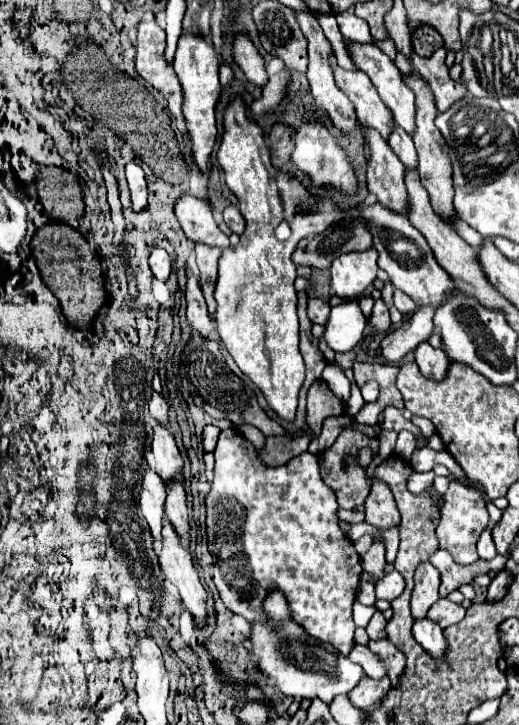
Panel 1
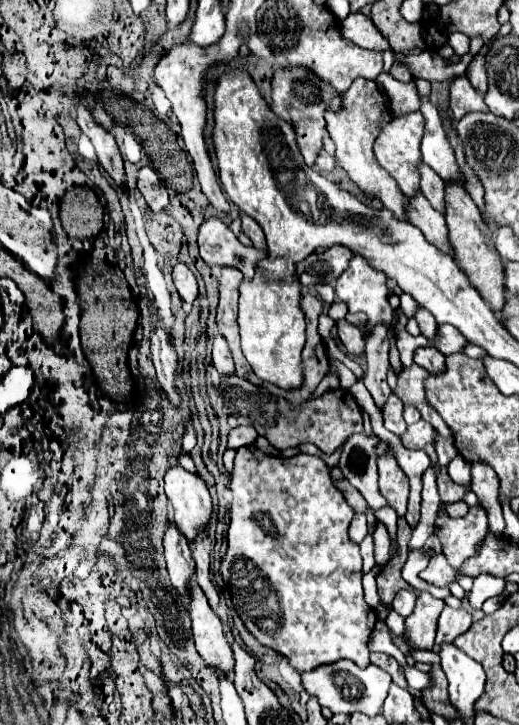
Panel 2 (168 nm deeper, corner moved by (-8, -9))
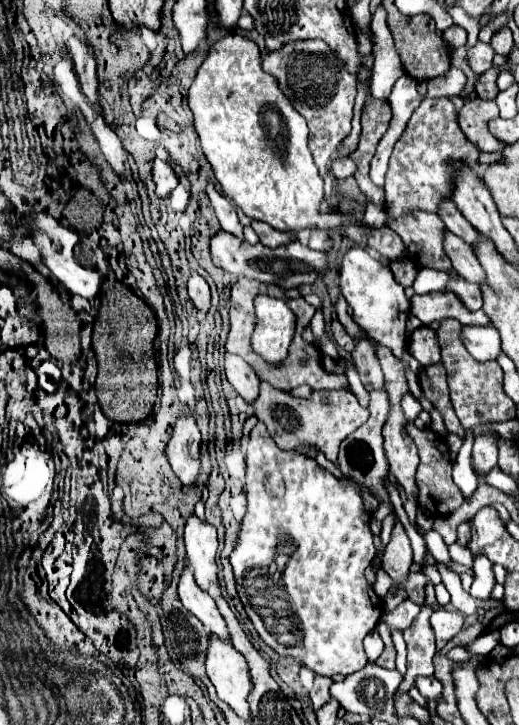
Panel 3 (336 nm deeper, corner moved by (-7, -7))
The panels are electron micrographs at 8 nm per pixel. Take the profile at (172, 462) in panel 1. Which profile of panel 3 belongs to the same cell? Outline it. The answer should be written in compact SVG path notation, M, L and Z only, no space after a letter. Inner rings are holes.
M190 514L184 522L184 544L196 582L200 588L208 590L210 584L218 580L216 528L206 520L200 520L196 514Z

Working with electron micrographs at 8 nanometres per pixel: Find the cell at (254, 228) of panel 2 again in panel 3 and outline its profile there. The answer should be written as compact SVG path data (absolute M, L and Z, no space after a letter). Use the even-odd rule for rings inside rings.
M254 220L252 222L252 228L258 234L260 242L264 246L270 246L270 248L278 248L280 244L286 244L286 242L292 242L294 240L294 236L284 236L284 232L278 232L278 230L274 230L272 226L268 226L264 222L256 222Z

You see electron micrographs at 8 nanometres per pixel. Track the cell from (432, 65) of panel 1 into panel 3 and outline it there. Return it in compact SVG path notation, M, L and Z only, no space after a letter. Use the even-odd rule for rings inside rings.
M476 96L474 100L468 100L458 114L458 124L462 132L468 136L472 144L476 144L484 152L502 152L500 142L494 140L494 136L486 128L488 120L494 116L498 116L496 102L482 100L480 96Z

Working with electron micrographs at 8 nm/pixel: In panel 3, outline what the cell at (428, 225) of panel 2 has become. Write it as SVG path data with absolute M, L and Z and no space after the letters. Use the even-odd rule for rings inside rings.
M444 232L444 252L452 262L452 268L468 282L480 284L484 280L484 272L480 270L480 264L472 248L464 240L460 240L460 236L452 232Z

